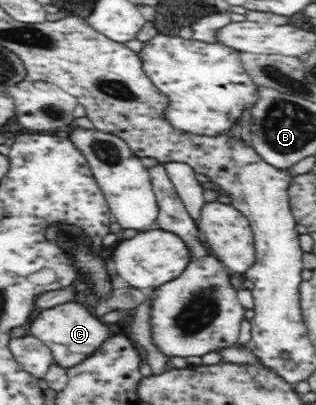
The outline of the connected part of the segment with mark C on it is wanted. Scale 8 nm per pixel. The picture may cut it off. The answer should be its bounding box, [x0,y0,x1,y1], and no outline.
[27,300,110,370]

